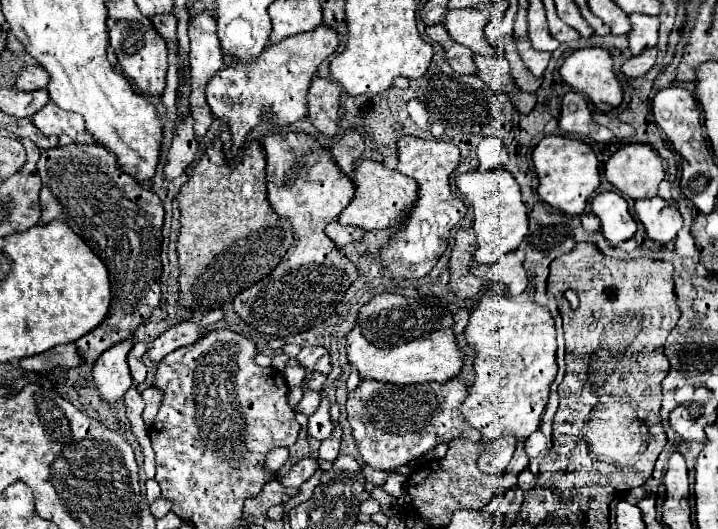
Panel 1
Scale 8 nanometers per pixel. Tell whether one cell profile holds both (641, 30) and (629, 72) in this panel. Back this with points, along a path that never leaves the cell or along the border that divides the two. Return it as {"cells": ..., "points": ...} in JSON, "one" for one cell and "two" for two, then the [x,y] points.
{"cells":"two","points":[[632,56],[640,55],[643,51],[647,50],[648,48],[656,47]]}

